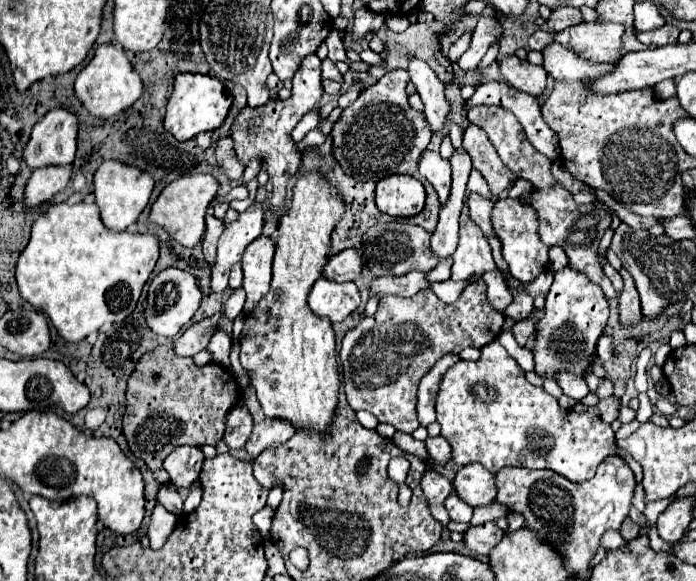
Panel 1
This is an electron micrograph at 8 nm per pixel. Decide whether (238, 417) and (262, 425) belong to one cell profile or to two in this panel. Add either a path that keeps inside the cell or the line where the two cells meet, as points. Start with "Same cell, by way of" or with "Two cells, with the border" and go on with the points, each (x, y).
Two cells, with the border (243, 390), (244, 405), (246, 405), (246, 409), (249, 409), (254, 420), (253, 433), (250, 435), (249, 441), (245, 444), (244, 448)

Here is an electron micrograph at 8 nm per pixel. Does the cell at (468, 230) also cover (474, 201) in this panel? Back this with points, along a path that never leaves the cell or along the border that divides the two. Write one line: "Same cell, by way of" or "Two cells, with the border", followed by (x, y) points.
Two cells, with the border (465, 204), (468, 208), (468, 215), (474, 219), (475, 224), (481, 228), (483, 234), (488, 238), (500, 272)

